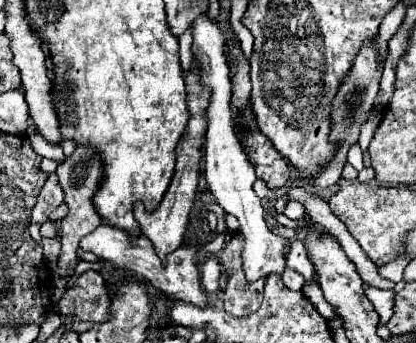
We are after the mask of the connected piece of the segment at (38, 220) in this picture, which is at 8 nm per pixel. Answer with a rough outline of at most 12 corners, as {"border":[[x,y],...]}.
{"border":[[49,174],[31,212],[29,232],[41,242],[39,228],[63,204],[57,174]]}

